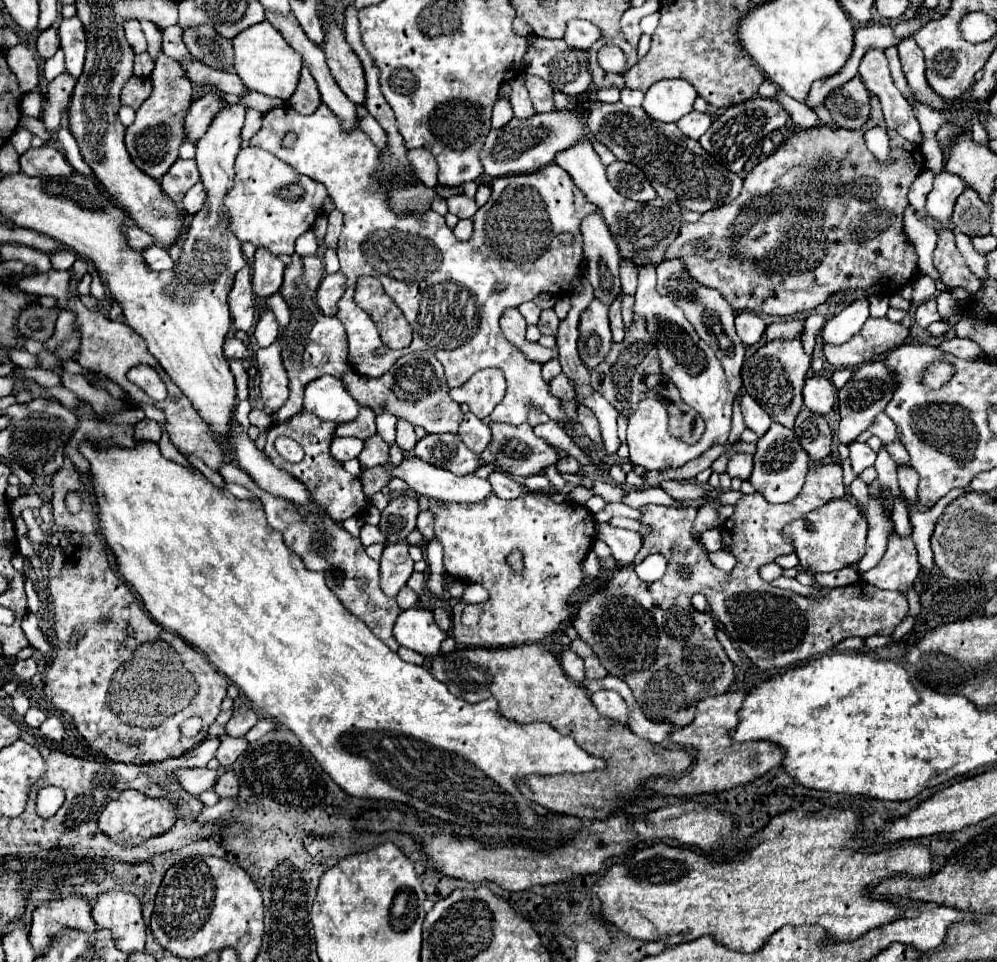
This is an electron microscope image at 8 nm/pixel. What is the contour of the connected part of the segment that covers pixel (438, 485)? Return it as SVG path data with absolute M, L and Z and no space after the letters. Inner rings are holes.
M403 458L401 464L393 466L391 462L383 464L391 478L399 478L403 480L411 490L415 490L419 496L429 496L429 498L437 498L437 500L443 500L443 502L481 502L485 496L489 496L493 490L491 490L491 484L487 480L481 480L477 478L475 474L469 474L469 476L455 476L455 474L449 474L449 470L441 470L437 466L431 466L419 458Z

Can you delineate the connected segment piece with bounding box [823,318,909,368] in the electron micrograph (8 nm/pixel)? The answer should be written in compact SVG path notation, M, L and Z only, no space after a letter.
M869 318L865 326L844 344L823 346L825 360L833 368L855 368L871 362L873 356L887 354L889 350L905 344L909 330L901 324L893 324L887 318Z

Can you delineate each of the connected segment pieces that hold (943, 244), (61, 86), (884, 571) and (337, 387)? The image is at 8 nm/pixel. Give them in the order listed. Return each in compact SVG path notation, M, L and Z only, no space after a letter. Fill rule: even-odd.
M939 228L939 242L937 248L933 252L933 264L941 274L941 282L947 286L947 290L955 290L955 288L963 288L969 294L977 294L979 292L979 284L981 280L969 272L969 268L963 264L961 254L955 248L955 234L951 228Z
M63 72L53 82L49 82L45 106L43 106L43 116L41 116L47 130L55 130L59 126L61 114L69 104L73 88L75 88L75 78L69 72Z
M893 534L887 544L887 552L879 560L879 564L861 574L861 578L877 588L895 590L903 596L911 588L913 580L917 578L921 564L917 560L917 550L913 544L911 534L907 538Z
M327 374L311 380L305 386L303 410L319 416L321 420L333 420L343 424L357 416L359 404L349 396L339 378Z

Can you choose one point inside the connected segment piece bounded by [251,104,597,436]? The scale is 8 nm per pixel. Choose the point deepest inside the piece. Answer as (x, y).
(444, 286)

